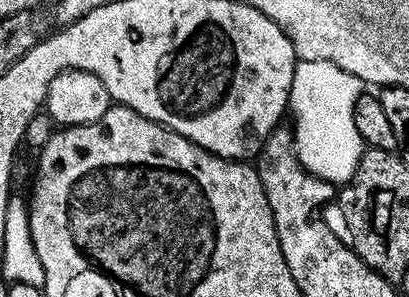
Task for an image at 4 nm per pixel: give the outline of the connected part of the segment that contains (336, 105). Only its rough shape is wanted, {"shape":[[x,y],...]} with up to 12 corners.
{"shape":[[298,60],[288,111],[302,167],[352,180],[366,144],[355,130],[363,81]]}

